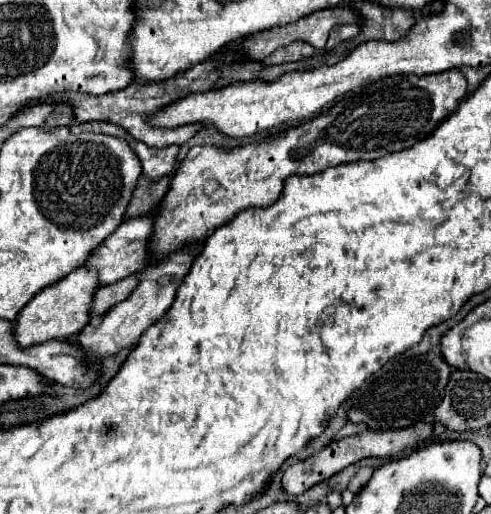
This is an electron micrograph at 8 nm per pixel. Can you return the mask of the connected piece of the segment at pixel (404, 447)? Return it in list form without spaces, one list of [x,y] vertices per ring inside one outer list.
[[[417,421],[417,423],[413,423],[409,427],[403,427],[403,429],[365,431],[365,433],[353,435],[353,437],[339,439],[339,441],[331,443],[329,447],[325,447],[323,451],[319,451],[317,455],[291,465],[283,475],[283,489],[287,493],[291,493],[291,495],[303,495],[313,485],[331,479],[335,473],[343,471],[345,467],[349,467],[349,465],[353,465],[353,463],[357,463],[361,459],[367,459],[367,457],[403,457],[403,455],[409,455],[411,451],[415,451],[417,447],[425,445],[427,441],[435,439],[435,435],[437,435],[437,425],[435,423]]]

